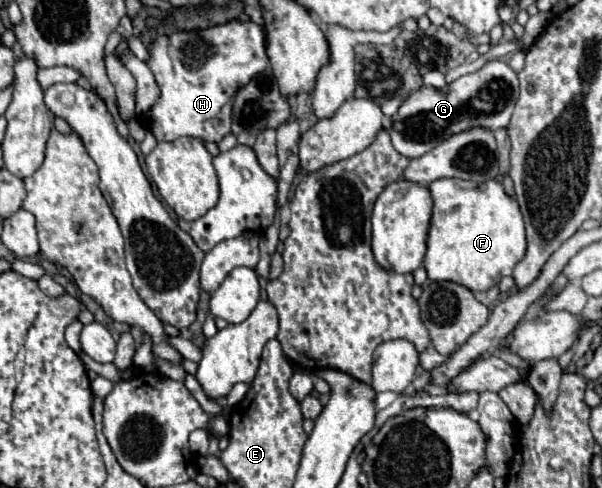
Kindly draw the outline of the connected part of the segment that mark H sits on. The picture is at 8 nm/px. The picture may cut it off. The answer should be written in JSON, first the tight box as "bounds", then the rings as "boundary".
{"bounds":[146,21,268,143],"boundary":[[[230,21],[198,33],[176,31],[170,37],[158,37],[148,51],[150,61],[146,63],[154,69],[162,91],[148,123],[158,141],[174,141],[188,135],[220,143],[230,133],[230,111],[236,91],[268,67],[266,31],[252,21]]]}

